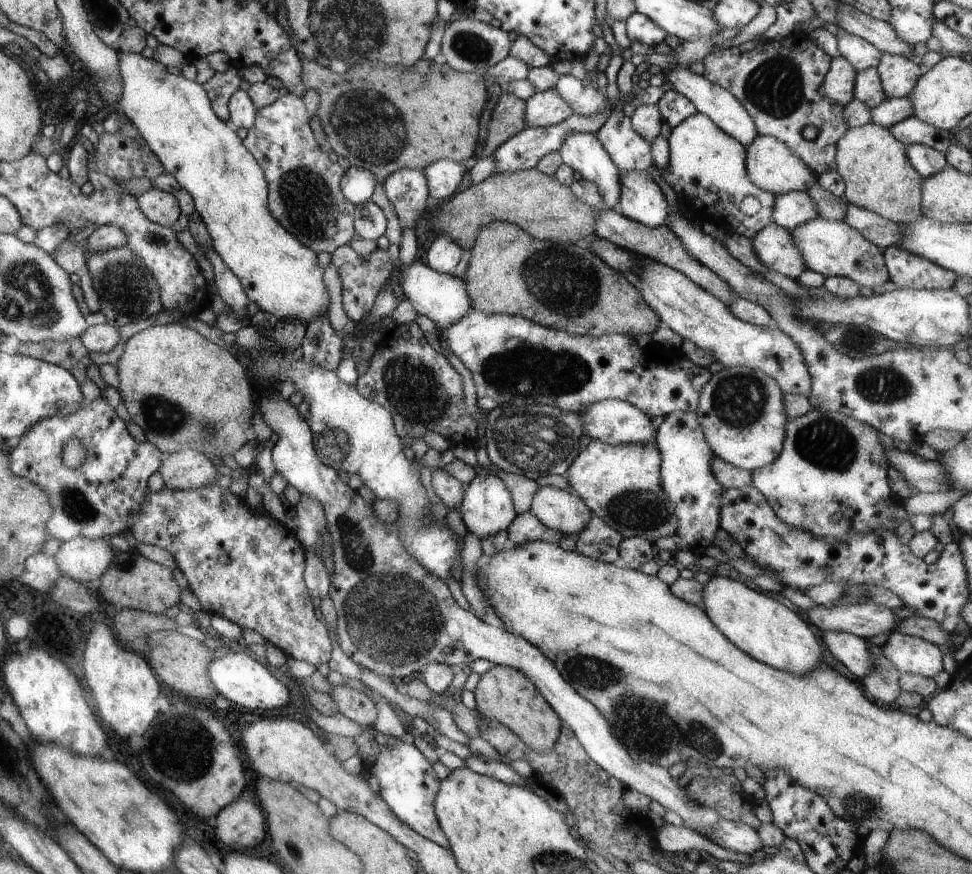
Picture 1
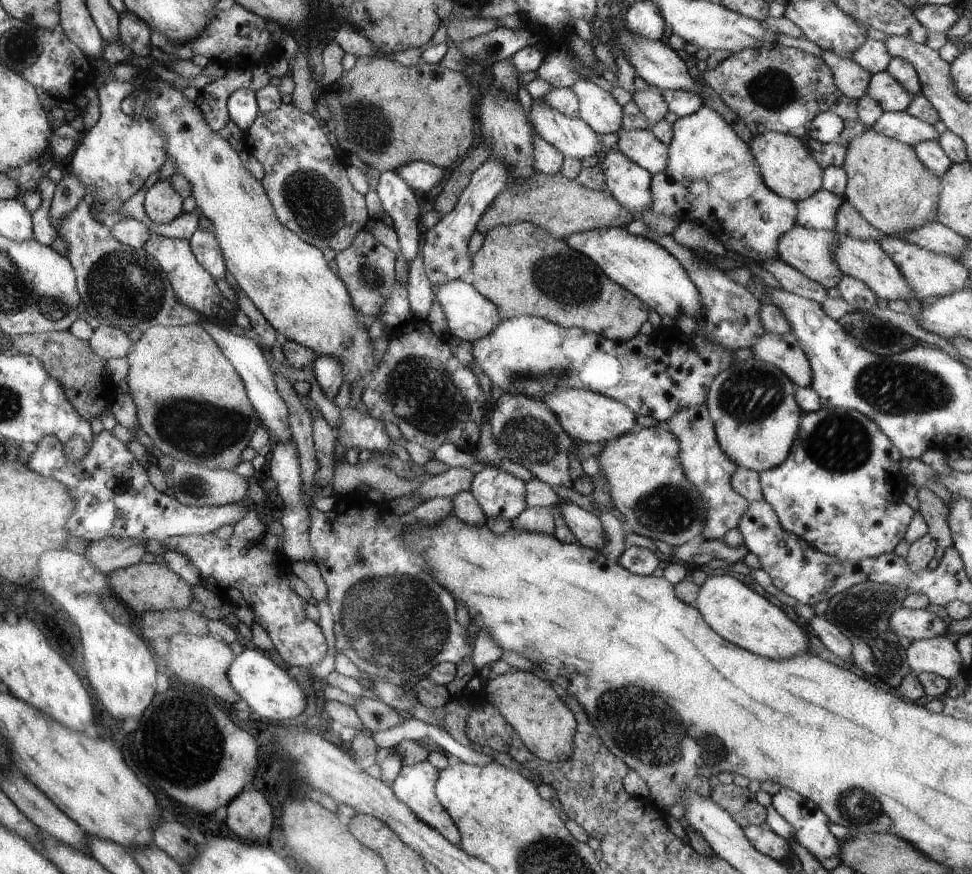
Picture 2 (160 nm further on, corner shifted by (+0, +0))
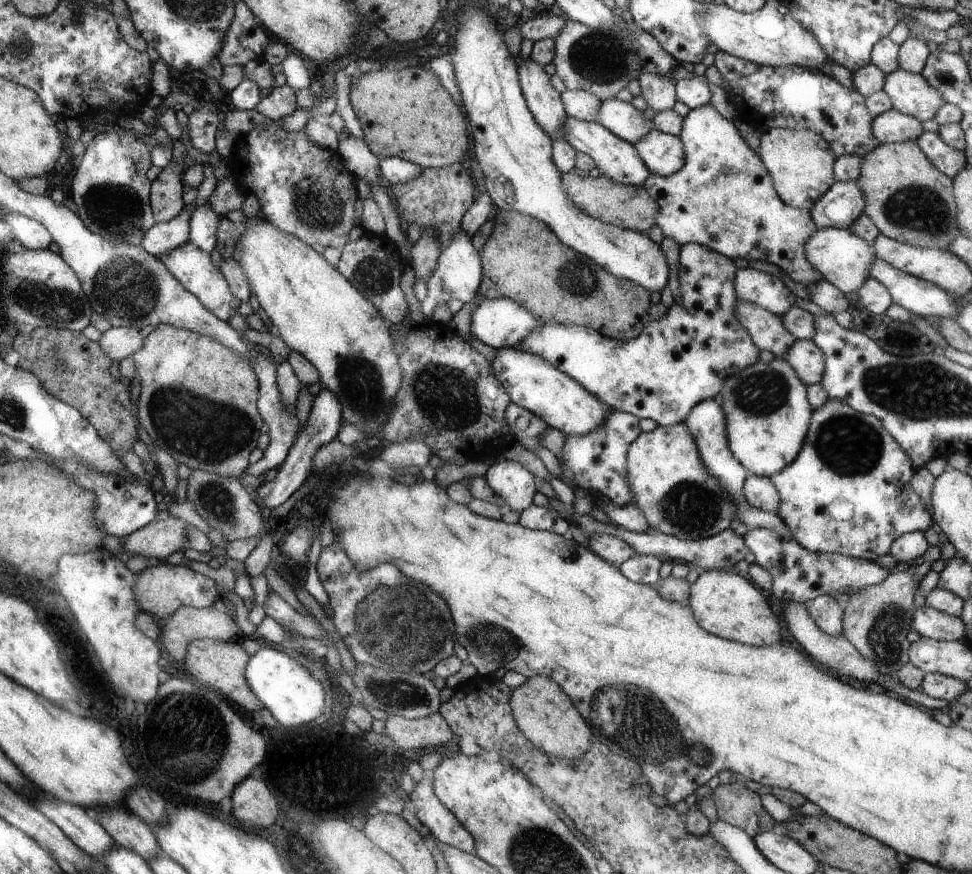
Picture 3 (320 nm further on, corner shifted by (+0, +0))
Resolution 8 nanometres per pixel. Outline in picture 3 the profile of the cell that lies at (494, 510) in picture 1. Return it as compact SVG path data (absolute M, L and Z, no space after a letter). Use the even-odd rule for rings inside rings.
M506 459L494 462L484 478L492 490L503 498L504 511L521 513L532 504L537 493L534 475L520 462Z

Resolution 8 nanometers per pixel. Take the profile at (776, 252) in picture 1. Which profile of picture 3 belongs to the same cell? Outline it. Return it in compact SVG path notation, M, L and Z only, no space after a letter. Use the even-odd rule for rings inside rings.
M818 229L805 244L805 255L813 267L844 294L857 291L870 277L875 252L871 244L850 229Z

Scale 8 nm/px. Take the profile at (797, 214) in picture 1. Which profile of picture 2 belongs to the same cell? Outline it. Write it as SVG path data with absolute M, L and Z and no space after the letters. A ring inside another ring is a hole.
M820 189L814 195L797 202L797 225L809 229L834 231L837 214L845 197Z

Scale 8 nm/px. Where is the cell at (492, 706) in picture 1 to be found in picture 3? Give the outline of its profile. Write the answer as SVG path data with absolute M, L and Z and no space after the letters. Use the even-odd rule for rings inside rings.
M534 675L527 678L524 684L511 692L511 711L516 717L517 727L522 734L531 740L536 748L553 757L564 757L565 759L580 760L592 746L592 738L595 740L591 726L584 717L576 710L572 701L566 693L550 678L542 675Z

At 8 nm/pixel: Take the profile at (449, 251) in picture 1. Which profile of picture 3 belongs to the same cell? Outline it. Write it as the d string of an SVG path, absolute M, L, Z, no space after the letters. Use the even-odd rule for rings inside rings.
M463 226L461 230L451 238L449 244L441 249L442 252L437 258L437 263L434 272L427 278L427 295L421 302L422 312L428 318L430 314L436 310L438 305L443 302L448 302L452 298L462 300L463 304L466 302L473 302L478 300L479 288L483 282L483 265L481 252L474 250L472 246L472 235L468 234Z

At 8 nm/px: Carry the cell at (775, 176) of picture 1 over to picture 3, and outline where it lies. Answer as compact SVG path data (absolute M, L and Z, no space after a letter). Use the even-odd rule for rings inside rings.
M782 127L769 128L760 138L760 158L780 198L794 208L810 212L813 204L837 180L833 173L833 164L837 156L817 132L811 130L792 130Z

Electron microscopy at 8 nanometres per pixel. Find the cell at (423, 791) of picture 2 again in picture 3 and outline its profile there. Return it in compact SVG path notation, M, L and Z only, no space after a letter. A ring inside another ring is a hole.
M429 773L423 776L419 784L416 784L411 794L404 797L416 806L419 820L429 828L436 839L465 853L476 855L475 837L468 832L467 828L464 828L455 813L448 810L439 799L434 792L432 777Z

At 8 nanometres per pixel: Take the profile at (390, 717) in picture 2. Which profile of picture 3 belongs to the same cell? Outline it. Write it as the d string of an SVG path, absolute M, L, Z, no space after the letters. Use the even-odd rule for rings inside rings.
M439 712L412 720L390 715L385 723L385 733L392 737L396 746L404 749L444 746L454 733L446 718Z

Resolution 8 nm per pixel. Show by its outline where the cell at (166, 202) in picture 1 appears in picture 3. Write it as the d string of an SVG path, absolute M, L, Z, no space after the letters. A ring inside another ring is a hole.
M173 161L164 167L158 178L151 182L151 207L154 209L155 222L165 223L176 218L180 212L184 210L184 202L182 202L182 180L180 175L184 174L186 168L178 166Z

